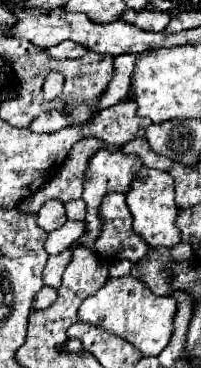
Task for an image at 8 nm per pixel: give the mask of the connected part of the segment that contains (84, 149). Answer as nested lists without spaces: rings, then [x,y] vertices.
[[[96,137],[80,140],[70,150],[66,161],[58,169],[58,173],[48,183],[44,183],[42,189],[38,189],[34,195],[24,199],[20,203],[20,209],[36,213],[38,207],[42,207],[42,203],[46,203],[50,199],[58,199],[62,203],[68,203],[72,199],[82,197],[82,185],[84,185],[84,179],[86,179],[86,167],[90,163],[90,157],[100,149],[118,151],[120,147],[104,145]]]

